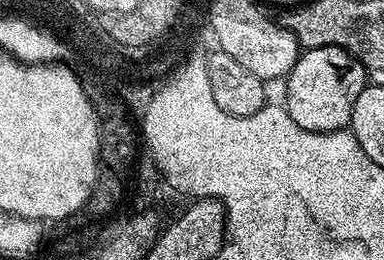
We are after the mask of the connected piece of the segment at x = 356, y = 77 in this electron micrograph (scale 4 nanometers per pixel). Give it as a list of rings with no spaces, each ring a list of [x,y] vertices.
[[[324,46],[298,53],[297,62],[284,79],[286,112],[299,124],[311,132],[331,132],[344,130],[351,120],[355,100],[367,84],[367,75],[360,60],[338,46]]]

